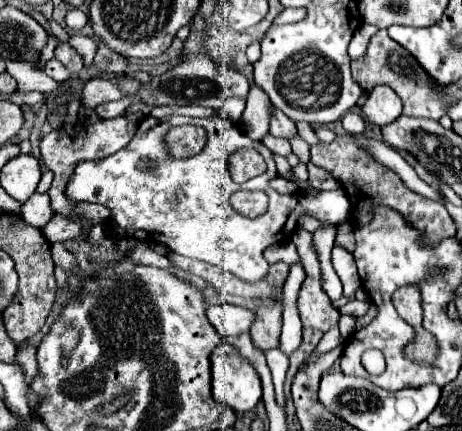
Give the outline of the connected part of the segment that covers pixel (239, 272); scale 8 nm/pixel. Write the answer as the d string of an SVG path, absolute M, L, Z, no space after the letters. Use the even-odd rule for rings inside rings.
M220 115L202 119L202 127L208 133L206 147L190 159L170 159L164 149L164 135L174 125L200 121L194 117L146 117L140 121L132 141L118 153L100 161L80 161L68 179L66 197L74 201L100 203L110 209L114 225L110 233L114 237L132 237L140 241L160 241L168 245L174 253L182 257L192 257L218 265L246 283L256 283L268 275L270 263L264 259L264 251L276 241L290 239L296 231L296 223L304 214L328 223L342 223L348 219L350 201L342 189L318 191L316 198L294 194L280 194L274 191L268 181L276 177L276 165L272 153L260 143L246 137L246 133ZM252 147L266 159L266 173L246 181L242 185L234 183L230 177L228 161L238 149ZM140 157L154 157L154 169L142 171L138 167ZM252 189L264 191L268 195L268 209L260 217L244 217L232 209L228 197L234 191Z

